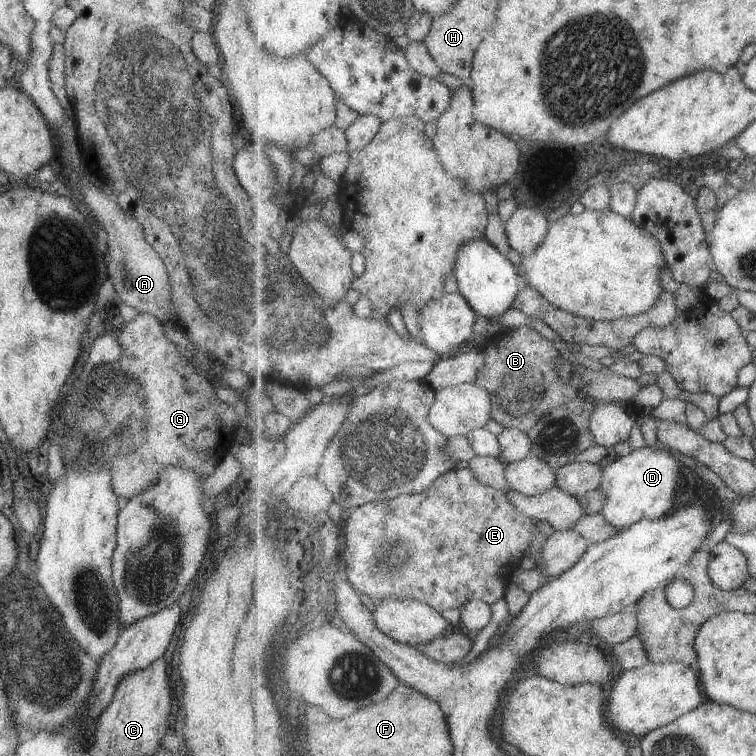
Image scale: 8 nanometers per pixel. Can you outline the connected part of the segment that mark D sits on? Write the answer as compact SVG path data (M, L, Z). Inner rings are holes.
M640 447L631 454L618 457L604 468L600 488L606 494L601 513L619 531L627 530L644 518L662 519L673 512L675 492L681 482L683 464L671 451Z

